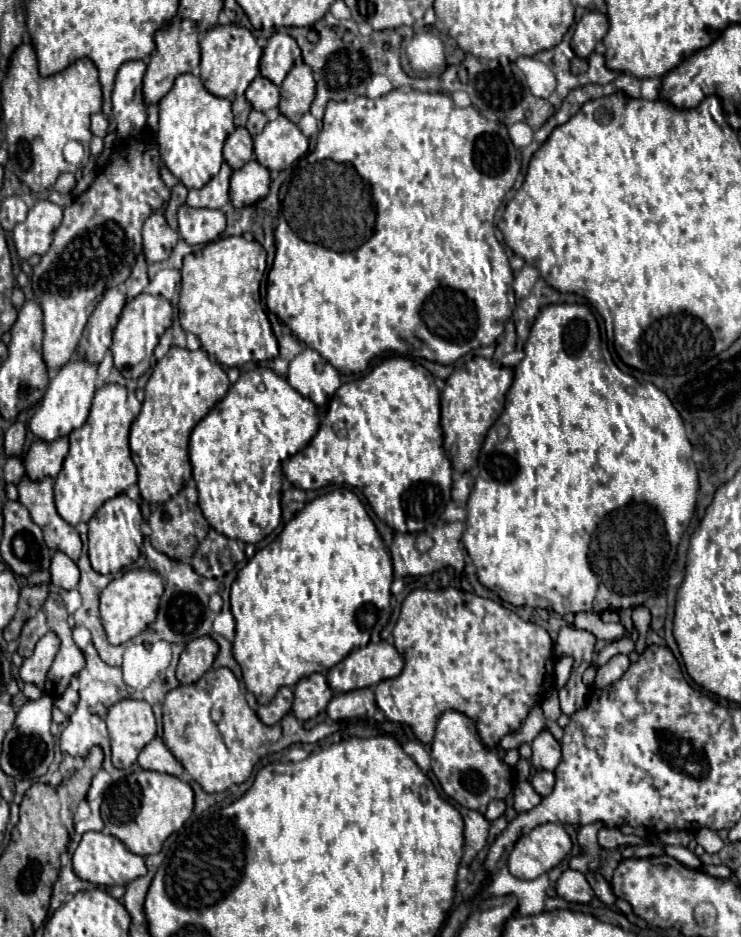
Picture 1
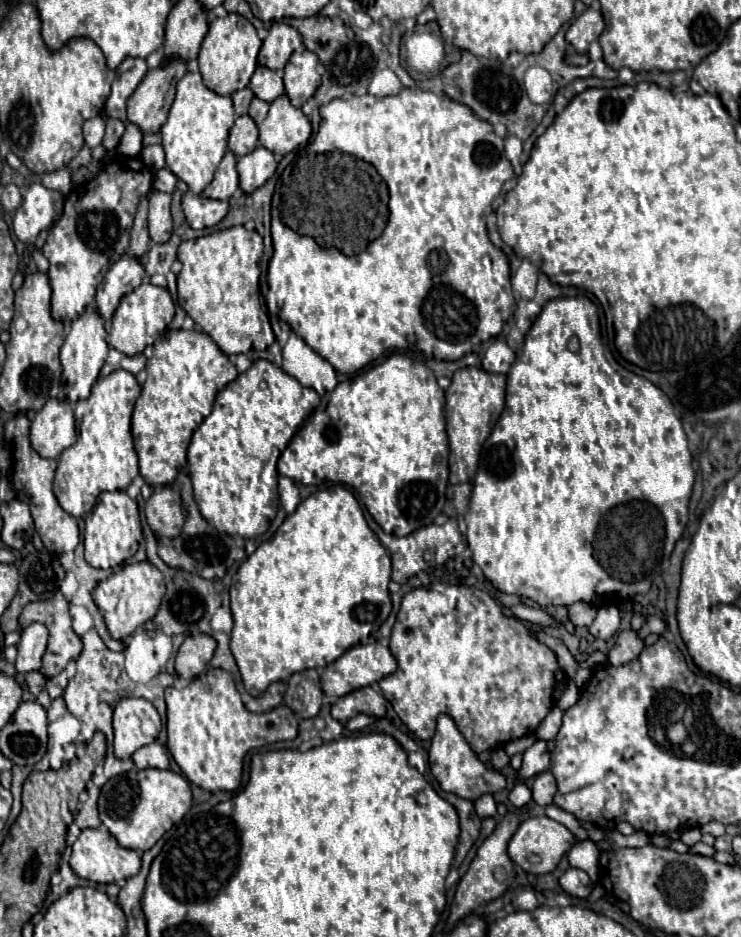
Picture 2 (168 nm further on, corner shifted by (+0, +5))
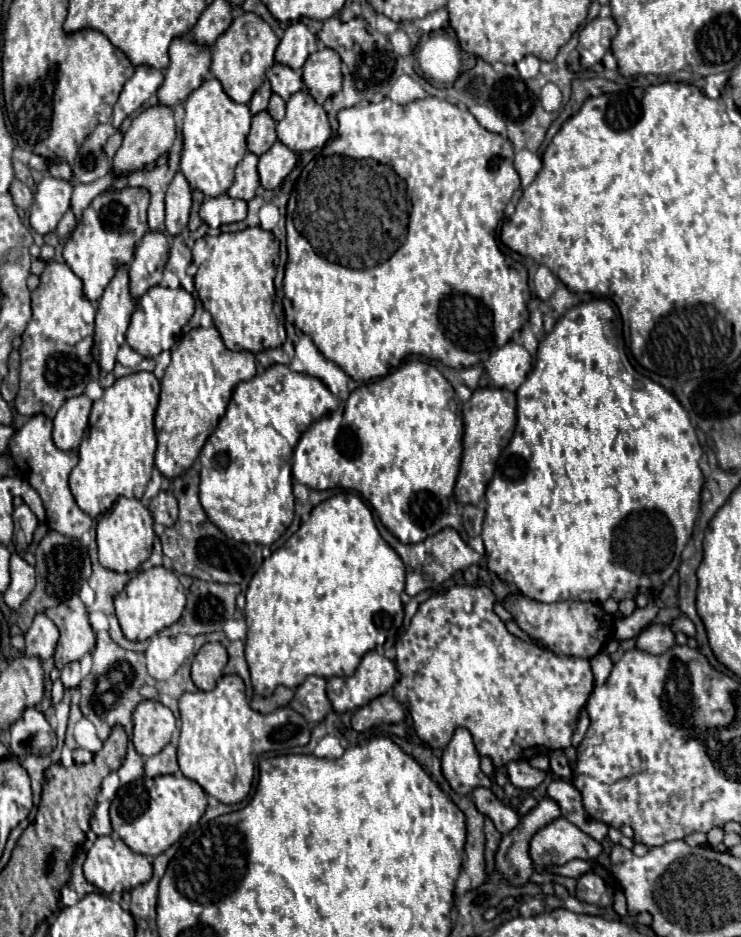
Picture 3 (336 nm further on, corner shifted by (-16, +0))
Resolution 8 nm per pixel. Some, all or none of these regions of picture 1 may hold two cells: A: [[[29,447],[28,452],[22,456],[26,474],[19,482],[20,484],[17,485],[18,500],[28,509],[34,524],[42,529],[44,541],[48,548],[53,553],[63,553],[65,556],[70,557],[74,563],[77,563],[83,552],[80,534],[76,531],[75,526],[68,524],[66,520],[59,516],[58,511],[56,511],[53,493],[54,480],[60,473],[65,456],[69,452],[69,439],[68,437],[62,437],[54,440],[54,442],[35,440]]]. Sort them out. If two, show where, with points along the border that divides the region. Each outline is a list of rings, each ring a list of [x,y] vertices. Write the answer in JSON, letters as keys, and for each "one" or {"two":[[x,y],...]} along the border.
{"A":{"two":[[25,476],[33,481],[39,481],[46,477],[53,480]]}}

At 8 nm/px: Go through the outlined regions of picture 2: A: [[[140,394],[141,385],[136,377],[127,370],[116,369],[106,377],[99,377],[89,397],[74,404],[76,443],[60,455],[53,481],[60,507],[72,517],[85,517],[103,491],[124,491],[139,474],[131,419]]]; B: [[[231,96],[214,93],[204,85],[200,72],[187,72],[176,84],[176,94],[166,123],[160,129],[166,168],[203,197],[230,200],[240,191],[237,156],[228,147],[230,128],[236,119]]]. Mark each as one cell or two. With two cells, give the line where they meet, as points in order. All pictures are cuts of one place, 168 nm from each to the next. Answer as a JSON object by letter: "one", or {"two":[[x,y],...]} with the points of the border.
{"A":"one","B":{"two":[[228,150],[220,159],[212,179],[201,193]]}}

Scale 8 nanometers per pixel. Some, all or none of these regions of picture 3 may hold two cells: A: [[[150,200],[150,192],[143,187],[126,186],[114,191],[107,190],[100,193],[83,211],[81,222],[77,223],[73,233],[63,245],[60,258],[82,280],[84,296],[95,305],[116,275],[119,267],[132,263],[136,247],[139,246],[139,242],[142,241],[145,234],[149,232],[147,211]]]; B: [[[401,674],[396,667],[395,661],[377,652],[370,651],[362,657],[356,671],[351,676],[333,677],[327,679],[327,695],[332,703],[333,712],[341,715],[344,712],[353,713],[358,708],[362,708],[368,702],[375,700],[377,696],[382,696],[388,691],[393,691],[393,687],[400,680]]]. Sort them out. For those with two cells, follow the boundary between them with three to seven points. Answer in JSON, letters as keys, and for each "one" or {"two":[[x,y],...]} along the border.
{"A":"one","B":"one"}

